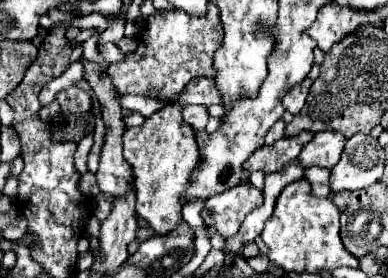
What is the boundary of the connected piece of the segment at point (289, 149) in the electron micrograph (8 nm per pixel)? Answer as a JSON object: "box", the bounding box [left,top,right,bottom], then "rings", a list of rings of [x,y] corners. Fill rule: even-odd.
{"box":[242,132,312,182],"rings":[[[302,132],[294,138],[282,138],[278,142],[274,142],[272,146],[262,146],[258,148],[246,162],[244,166],[244,174],[242,174],[242,182],[246,182],[250,178],[252,172],[262,170],[264,174],[272,174],[272,172],[280,172],[288,162],[296,160],[302,146],[312,138],[310,132]]]}

